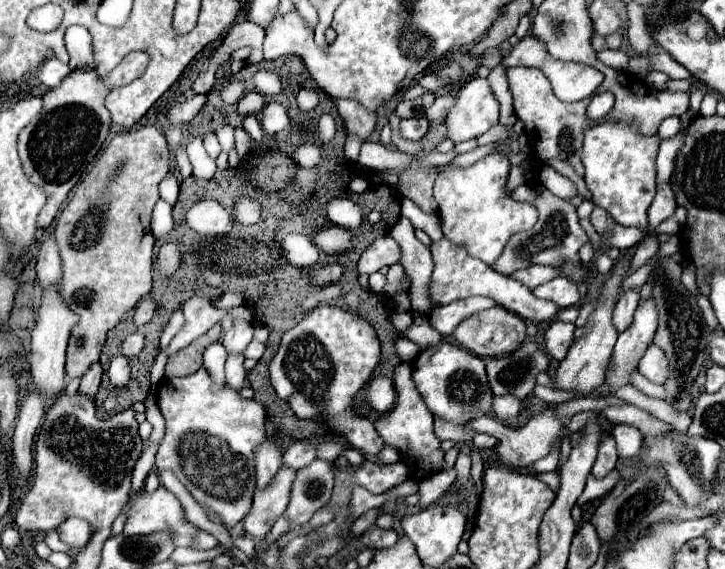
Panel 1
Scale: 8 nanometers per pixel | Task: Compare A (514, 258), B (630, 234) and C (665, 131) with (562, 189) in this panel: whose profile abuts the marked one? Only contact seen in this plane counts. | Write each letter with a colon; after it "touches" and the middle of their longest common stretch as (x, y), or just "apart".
A: touches (549, 189)
B: apart
C: apart

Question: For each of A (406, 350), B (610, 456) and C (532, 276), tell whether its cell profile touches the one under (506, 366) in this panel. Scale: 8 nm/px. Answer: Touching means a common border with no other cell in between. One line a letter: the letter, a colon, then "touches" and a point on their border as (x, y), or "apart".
A: apart
B: apart
C: apart

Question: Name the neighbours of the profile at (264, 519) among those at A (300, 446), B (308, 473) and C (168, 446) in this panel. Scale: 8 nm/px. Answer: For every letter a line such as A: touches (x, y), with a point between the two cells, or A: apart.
A: touches (289, 466)
B: touches (290, 491)
C: touches (250, 504)

